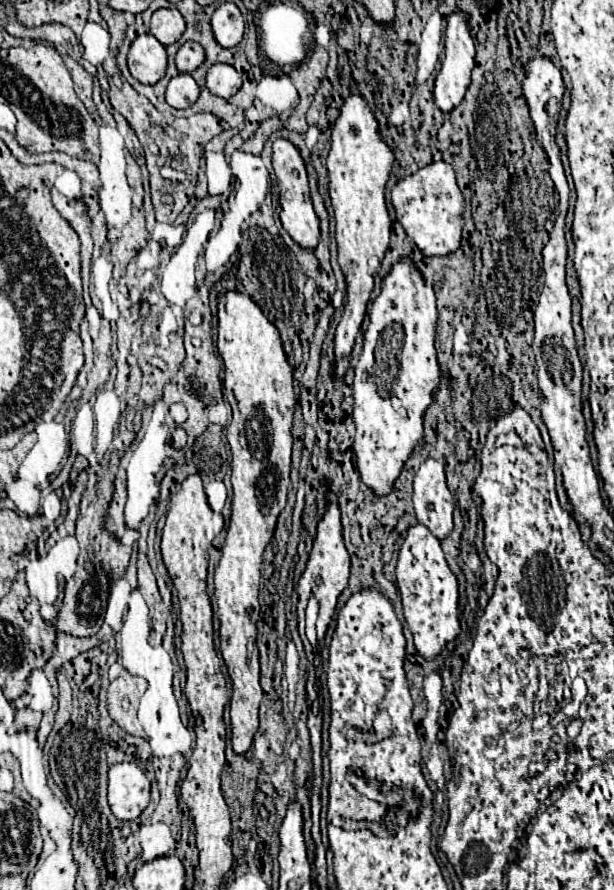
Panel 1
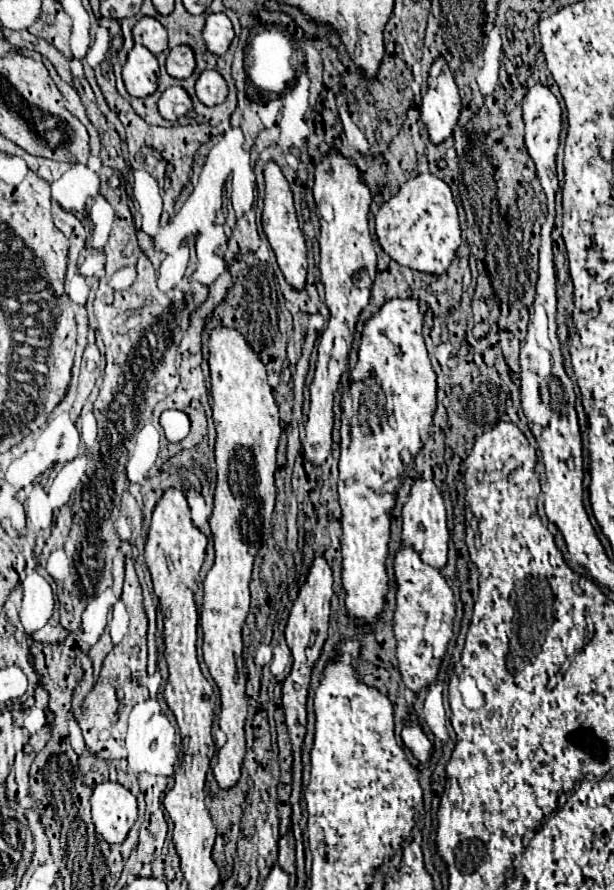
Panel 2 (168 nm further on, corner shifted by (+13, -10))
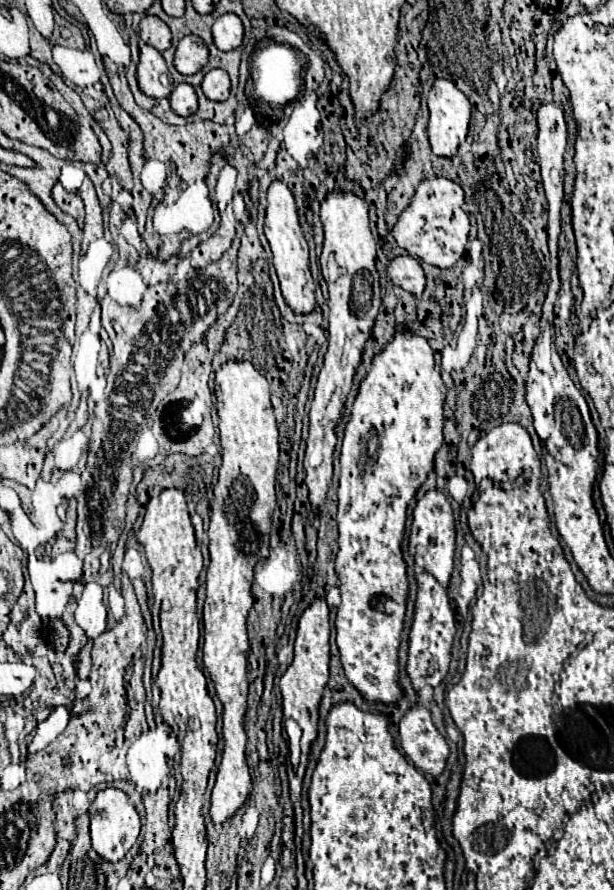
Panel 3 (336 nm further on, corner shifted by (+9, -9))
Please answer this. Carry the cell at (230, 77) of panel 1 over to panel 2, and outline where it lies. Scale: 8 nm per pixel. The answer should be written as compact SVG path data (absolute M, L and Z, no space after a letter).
M205 70L195 84L195 92L205 106L217 106L227 98L227 82L217 70Z

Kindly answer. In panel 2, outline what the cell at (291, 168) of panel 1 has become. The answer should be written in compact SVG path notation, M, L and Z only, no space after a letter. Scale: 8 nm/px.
M269 162L265 166L265 206L263 206L263 232L275 252L277 264L285 276L285 280L295 288L301 290L305 286L305 274L307 274L307 246L303 232L297 224L297 214L293 208L293 194L291 188L281 172L281 168L275 162Z

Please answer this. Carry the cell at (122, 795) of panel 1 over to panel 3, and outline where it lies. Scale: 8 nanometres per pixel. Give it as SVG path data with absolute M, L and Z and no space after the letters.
M107 787L97 793L97 797L93 799L93 803L89 807L89 813L91 813L91 845L93 845L93 849L107 861L119 861L131 849L131 845L137 841L139 831L141 831L141 819L139 819L135 805L127 797L127 793L123 793L121 789Z

